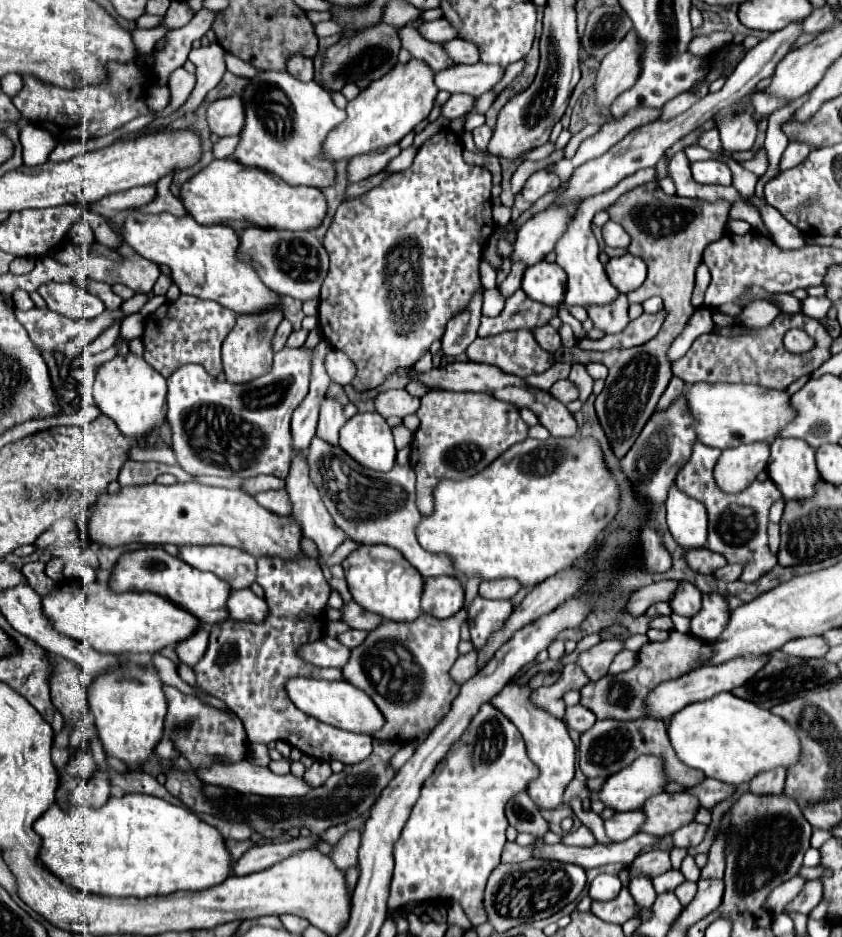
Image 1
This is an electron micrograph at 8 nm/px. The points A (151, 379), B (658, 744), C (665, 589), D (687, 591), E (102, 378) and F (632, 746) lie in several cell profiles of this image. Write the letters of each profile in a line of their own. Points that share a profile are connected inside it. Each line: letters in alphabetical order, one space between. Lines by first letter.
A E
B F
C
D

